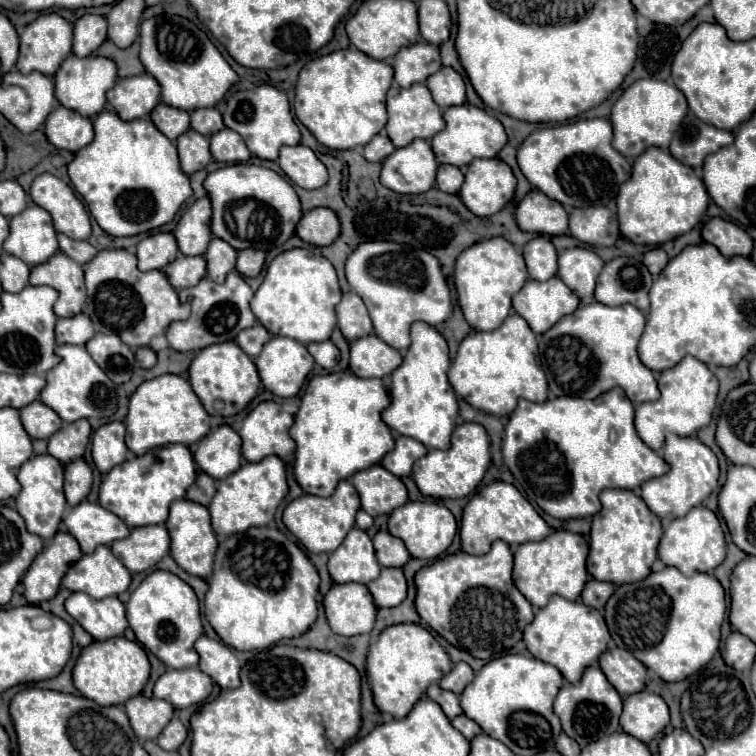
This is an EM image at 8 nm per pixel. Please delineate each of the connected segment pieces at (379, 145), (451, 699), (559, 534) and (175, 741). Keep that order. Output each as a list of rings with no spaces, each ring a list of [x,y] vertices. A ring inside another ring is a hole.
[[[380,132],[380,134],[376,134],[376,136],[366,144],[366,148],[364,148],[364,158],[370,160],[370,162],[382,162],[382,160],[388,158],[394,150],[396,150],[396,146],[392,144],[392,140],[390,140],[384,132]]]
[[[432,684],[426,694],[428,694],[428,698],[432,698],[434,702],[438,702],[438,704],[442,706],[444,714],[446,714],[450,720],[452,720],[454,716],[460,716],[460,714],[462,714],[458,696],[456,696],[454,692],[446,692],[446,690],[442,690],[438,684]]]
[[[554,530],[540,542],[524,542],[514,554],[514,584],[532,606],[546,606],[550,596],[558,594],[568,600],[580,600],[582,588],[588,582],[586,572],[588,542],[574,532]]]
[[[172,718],[158,736],[158,746],[164,750],[178,750],[180,744],[186,740],[186,736],[188,736],[186,726],[178,718]]]

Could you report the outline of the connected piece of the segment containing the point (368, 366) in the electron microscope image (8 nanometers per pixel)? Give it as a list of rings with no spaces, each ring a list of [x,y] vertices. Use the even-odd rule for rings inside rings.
[[[376,334],[350,344],[350,370],[360,378],[384,378],[398,368],[398,364],[402,364],[400,352]]]

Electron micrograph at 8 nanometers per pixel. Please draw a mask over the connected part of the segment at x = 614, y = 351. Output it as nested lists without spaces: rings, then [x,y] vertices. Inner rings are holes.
[[[592,302],[580,306],[572,316],[564,316],[554,328],[540,336],[538,358],[546,372],[548,386],[556,396],[598,398],[614,386],[620,386],[634,404],[660,398],[657,375],[646,368],[636,352],[644,332],[644,314],[632,306],[604,306]]]

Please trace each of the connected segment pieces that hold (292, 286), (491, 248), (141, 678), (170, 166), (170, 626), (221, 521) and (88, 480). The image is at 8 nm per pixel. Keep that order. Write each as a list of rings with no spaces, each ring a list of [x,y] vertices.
[[[292,248],[278,254],[266,270],[264,282],[256,290],[250,308],[258,322],[274,336],[288,336],[302,344],[328,340],[336,326],[336,304],[342,292],[330,260],[308,248]]]
[[[506,238],[482,240],[466,248],[456,260],[454,284],[458,292],[458,304],[474,330],[488,332],[498,328],[510,314],[512,296],[524,286],[526,280],[528,272],[524,258]]]
[[[116,636],[110,640],[94,640],[90,646],[82,650],[74,664],[74,686],[78,692],[102,706],[112,704],[124,704],[132,696],[140,694],[144,684],[150,676],[150,662],[146,656],[146,650],[132,640],[126,640],[124,636]]]
[[[100,112],[94,118],[94,140],[86,148],[78,150],[74,160],[68,164],[68,176],[80,196],[86,200],[88,210],[100,224],[100,228],[112,236],[134,236],[150,232],[170,222],[180,206],[192,196],[190,180],[180,168],[178,150],[172,140],[162,136],[150,120],[122,120],[116,112]]]
[[[154,570],[144,578],[144,582],[130,594],[126,604],[126,618],[130,628],[136,634],[136,640],[146,646],[152,654],[156,654],[168,668],[194,668],[198,666],[198,652],[194,650],[194,642],[202,636],[202,620],[200,620],[200,604],[196,592],[176,574],[166,570]]]
[[[266,456],[262,462],[244,462],[240,470],[218,482],[218,490],[210,502],[212,528],[218,536],[244,532],[250,526],[268,526],[274,520],[278,504],[288,494],[286,468],[278,456]]]
[[[76,458],[66,468],[66,500],[70,506],[76,506],[86,498],[92,486],[92,470],[84,458]]]

